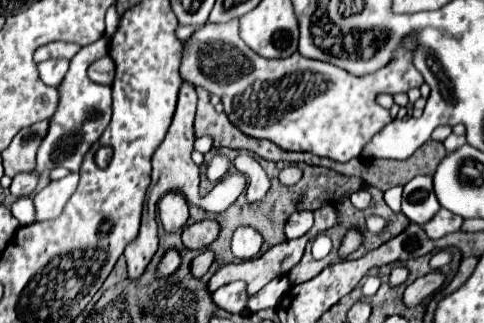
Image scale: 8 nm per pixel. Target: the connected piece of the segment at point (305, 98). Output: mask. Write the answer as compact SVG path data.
M239 19L227 23L205 23L201 29L197 29L185 41L179 71L181 79L189 81L193 87L203 87L209 93L219 95L221 103L225 105L225 115L245 135L273 141L285 151L309 151L341 163L359 157L367 141L371 141L373 135L391 123L389 109L375 103L377 93L401 93L409 91L411 87L421 87L423 83L423 75L413 65L413 51L407 45L401 45L385 67L377 69L375 73L355 77L331 63L309 59L299 53L285 59L265 59L251 51L239 37Z

